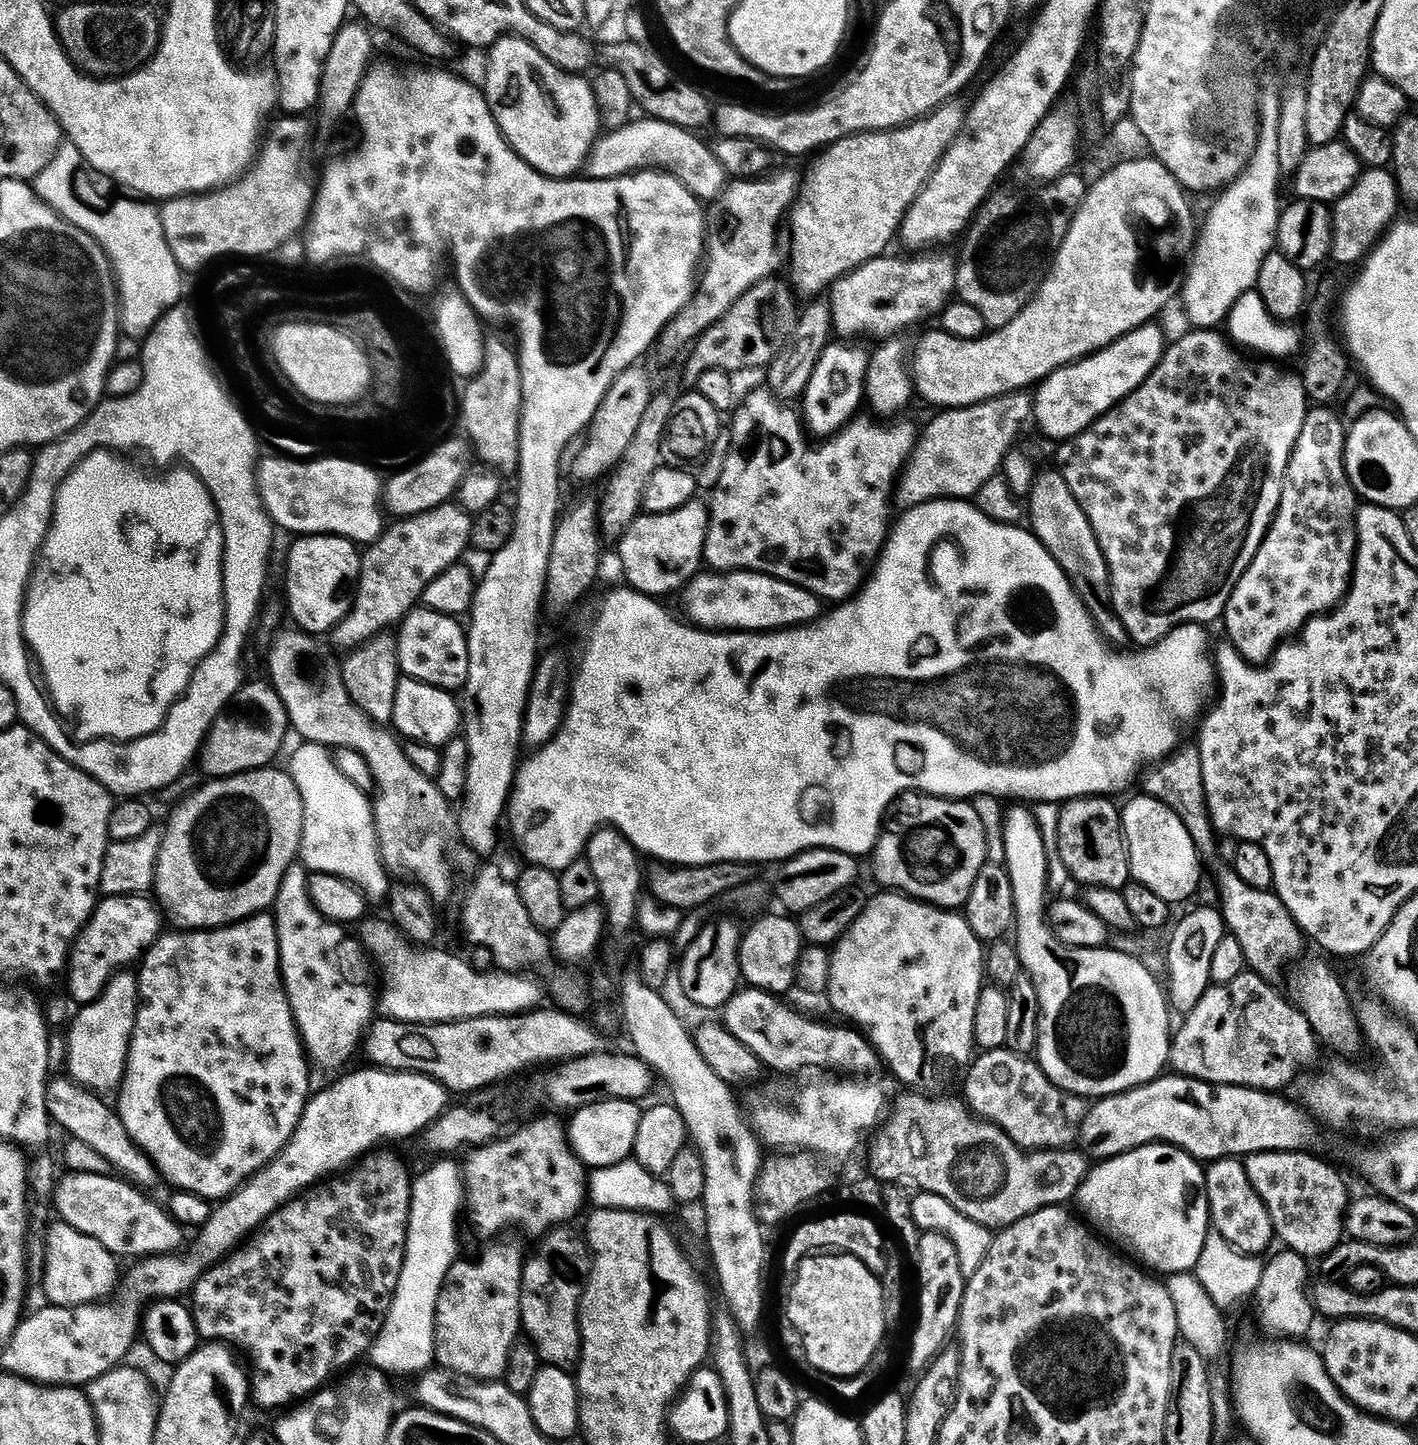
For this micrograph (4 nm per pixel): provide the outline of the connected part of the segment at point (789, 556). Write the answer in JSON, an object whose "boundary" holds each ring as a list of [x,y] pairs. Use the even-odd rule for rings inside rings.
{"boundary":[[[761,387],[739,401],[735,409],[736,417],[732,420],[732,445],[728,448],[728,457],[724,460],[724,469],[720,472],[720,481],[716,484],[716,493],[710,499],[710,519],[708,521],[708,537],[704,547],[704,564],[717,572],[761,572],[776,579],[794,583],[799,587],[819,596],[822,601],[845,602],[851,600],[864,587],[879,561],[884,545],[890,535],[890,525],[893,523],[894,489],[898,484],[898,474],[902,473],[909,456],[916,448],[918,428],[915,428],[908,418],[900,418],[887,428],[887,423],[871,424],[868,420],[857,418],[847,424],[843,432],[836,433],[831,438],[821,439],[816,445],[808,444],[805,425],[799,411],[791,408],[791,403],[785,402],[775,392],[767,387]]]}

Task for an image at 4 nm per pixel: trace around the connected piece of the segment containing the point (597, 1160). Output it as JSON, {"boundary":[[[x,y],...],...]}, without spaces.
{"boundary":[[[604,1100],[577,1109],[569,1119],[566,1131],[572,1151],[588,1168],[605,1168],[629,1159],[635,1151],[638,1126],[643,1109],[631,1100]]]}

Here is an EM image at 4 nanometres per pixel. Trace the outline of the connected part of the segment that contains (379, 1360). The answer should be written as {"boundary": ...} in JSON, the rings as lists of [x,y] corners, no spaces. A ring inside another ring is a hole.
{"boundary":[[[442,1162],[412,1184],[411,1214],[405,1236],[404,1258],[400,1262],[382,1330],[372,1343],[368,1358],[381,1372],[419,1375],[436,1357],[436,1300],[447,1283],[450,1269],[459,1259],[458,1220],[464,1210],[466,1187],[459,1165]]]}

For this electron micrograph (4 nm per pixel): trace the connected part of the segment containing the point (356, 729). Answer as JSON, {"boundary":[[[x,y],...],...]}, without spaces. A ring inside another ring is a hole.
{"boundary":[[[303,630],[290,633],[281,631],[272,649],[268,652],[268,672],[271,685],[281,696],[288,711],[289,725],[300,735],[301,741],[310,744],[322,744],[332,750],[337,746],[358,750],[372,771],[372,777],[378,791],[374,796],[374,811],[376,813],[376,842],[380,846],[380,856],[389,873],[401,872],[411,878],[423,891],[436,902],[441,902],[452,892],[452,864],[448,861],[448,852],[438,837],[432,837],[432,808],[449,807],[450,801],[439,790],[433,777],[420,773],[417,766],[410,762],[405,752],[405,745],[398,739],[397,733],[391,727],[377,724],[362,711],[350,698],[344,681],[344,670],[341,661],[336,661],[337,653],[323,639]]]}

